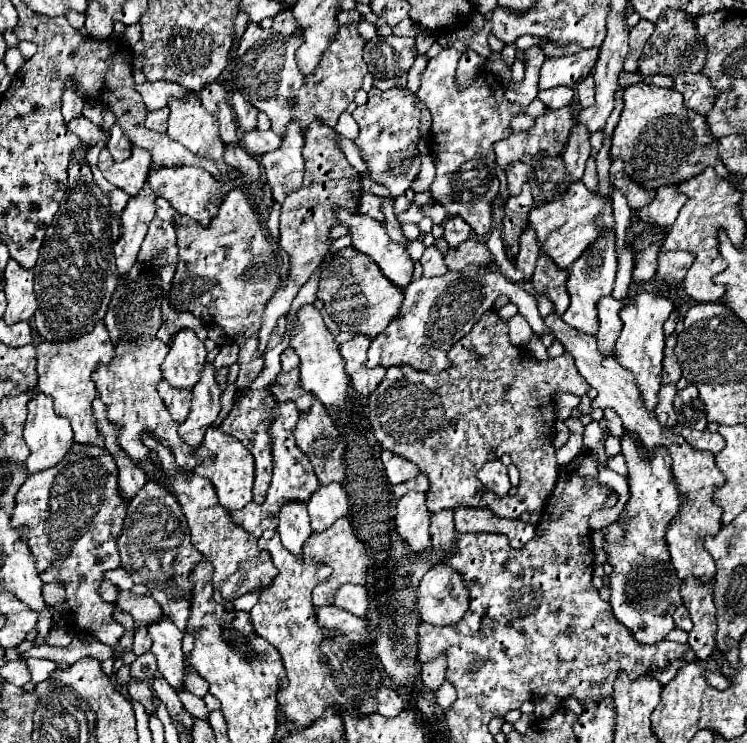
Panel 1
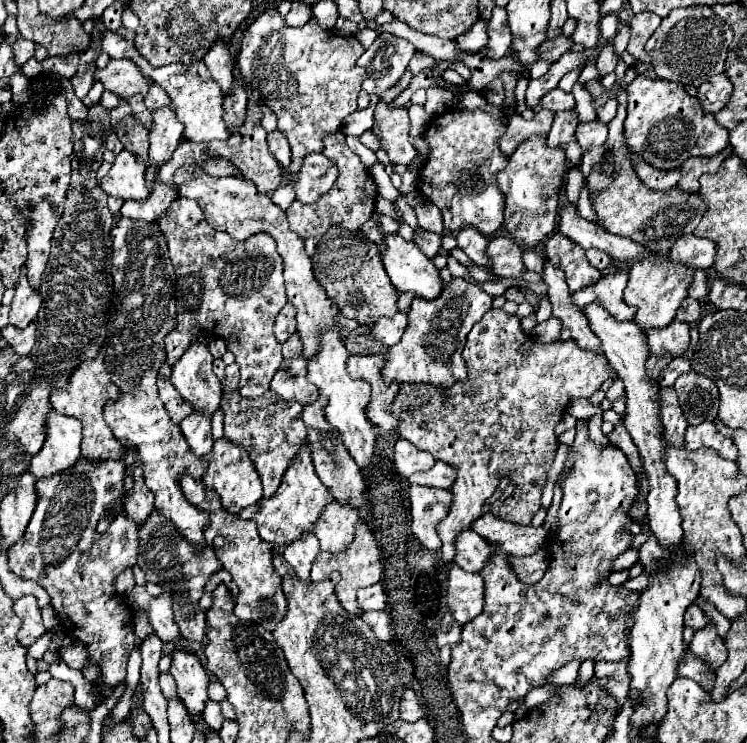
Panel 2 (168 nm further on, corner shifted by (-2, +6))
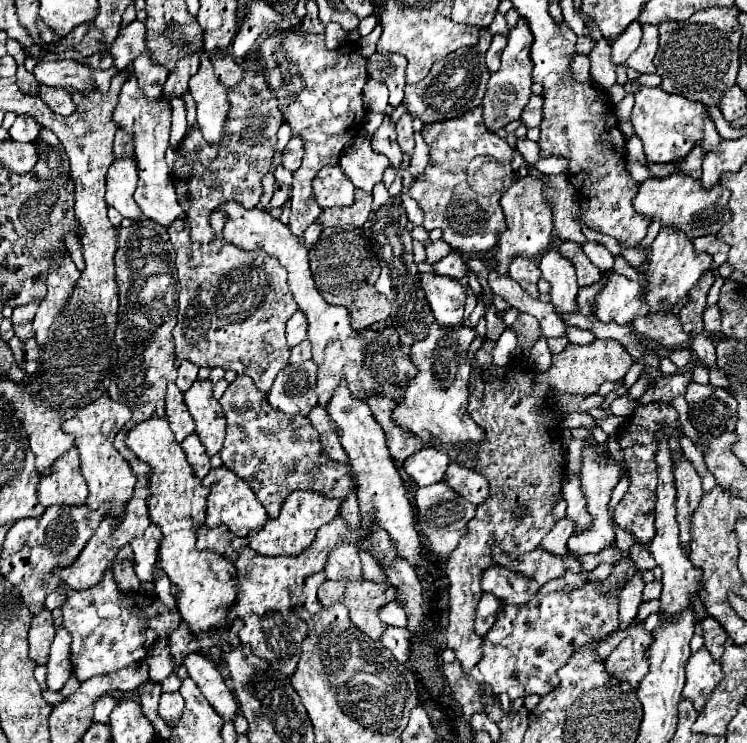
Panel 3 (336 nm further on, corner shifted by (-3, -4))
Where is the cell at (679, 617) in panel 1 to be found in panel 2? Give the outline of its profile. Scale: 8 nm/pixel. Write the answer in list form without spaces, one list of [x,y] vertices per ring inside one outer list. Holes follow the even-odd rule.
[[[691,605],[689,611],[685,613],[685,625],[687,627],[693,627],[697,631],[701,627],[707,627],[709,625],[709,619],[707,619],[707,615],[697,605]]]

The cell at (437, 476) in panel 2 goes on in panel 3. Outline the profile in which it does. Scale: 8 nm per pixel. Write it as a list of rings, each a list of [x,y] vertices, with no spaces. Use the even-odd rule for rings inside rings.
[[[458,463],[448,465],[442,483],[452,487],[460,497],[464,497],[466,501],[470,501],[474,505],[482,503],[482,499],[486,499],[486,495],[488,495],[486,479],[470,469],[464,469]]]

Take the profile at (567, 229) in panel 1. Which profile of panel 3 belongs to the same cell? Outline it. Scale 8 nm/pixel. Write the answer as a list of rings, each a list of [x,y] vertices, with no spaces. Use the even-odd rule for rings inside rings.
[[[670,175],[666,179],[648,179],[640,183],[640,189],[634,197],[634,211],[650,217],[652,221],[660,221],[662,227],[674,227],[680,233],[686,233],[688,239],[696,239],[702,235],[714,235],[720,231],[722,223],[730,221],[728,209],[730,193],[722,189],[718,183],[706,191],[702,185],[684,175]]]

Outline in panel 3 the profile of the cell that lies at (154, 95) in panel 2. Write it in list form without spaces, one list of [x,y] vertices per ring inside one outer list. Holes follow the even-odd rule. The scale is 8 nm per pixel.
[[[144,51],[142,55],[136,57],[134,73],[132,75],[136,77],[138,87],[142,89],[142,93],[150,101],[156,101],[162,95],[162,87],[166,83],[168,71],[164,67],[158,67],[158,65],[150,63],[150,55],[148,55],[148,51]]]

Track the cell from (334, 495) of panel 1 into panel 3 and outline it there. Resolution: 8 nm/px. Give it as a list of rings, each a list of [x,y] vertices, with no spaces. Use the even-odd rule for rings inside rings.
[[[352,543],[336,545],[326,557],[326,577],[328,579],[360,579],[362,567],[358,557],[358,547]]]

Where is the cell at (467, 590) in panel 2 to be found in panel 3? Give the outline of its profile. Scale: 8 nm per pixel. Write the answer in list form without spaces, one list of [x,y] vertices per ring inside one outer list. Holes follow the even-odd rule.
[[[482,593],[480,595],[480,601],[476,605],[476,619],[474,619],[474,631],[482,637],[486,635],[486,631],[494,625],[494,619],[496,619],[496,613],[498,613],[498,607],[500,607],[500,599],[490,595],[490,593]]]

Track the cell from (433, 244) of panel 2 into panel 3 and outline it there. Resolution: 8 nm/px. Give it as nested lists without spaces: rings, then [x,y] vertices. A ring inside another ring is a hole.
[[[450,251],[444,259],[440,259],[438,263],[434,263],[432,267],[434,267],[434,273],[446,275],[446,277],[452,277],[452,279],[460,279],[468,271],[468,267],[464,265],[462,255],[458,251]]]

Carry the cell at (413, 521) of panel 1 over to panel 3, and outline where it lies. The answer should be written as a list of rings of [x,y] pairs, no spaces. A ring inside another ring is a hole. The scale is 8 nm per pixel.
[[[434,483],[428,487],[420,487],[416,491],[416,507],[418,510],[418,529],[426,539],[426,549],[436,555],[450,555],[458,539],[466,533],[466,523],[474,517],[476,507],[472,503],[466,503],[460,495],[456,495],[450,487],[444,483]]]

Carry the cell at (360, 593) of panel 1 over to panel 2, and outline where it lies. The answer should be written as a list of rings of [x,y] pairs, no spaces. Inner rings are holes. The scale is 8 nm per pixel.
[[[381,583],[359,589],[357,591],[357,601],[365,611],[385,611],[387,609],[387,591]]]

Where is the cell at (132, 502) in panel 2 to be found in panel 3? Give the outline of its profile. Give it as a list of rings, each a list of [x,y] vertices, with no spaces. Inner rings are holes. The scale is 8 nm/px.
[[[152,523],[142,537],[132,539],[130,547],[134,549],[136,561],[134,561],[134,571],[140,581],[152,581],[152,567],[158,557],[158,543],[160,543],[160,527]]]

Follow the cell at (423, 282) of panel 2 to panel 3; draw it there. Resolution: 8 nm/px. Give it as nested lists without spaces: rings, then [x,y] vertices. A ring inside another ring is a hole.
[[[420,273],[420,285],[430,303],[434,319],[442,327],[458,327],[464,319],[466,293],[456,279],[436,273]]]

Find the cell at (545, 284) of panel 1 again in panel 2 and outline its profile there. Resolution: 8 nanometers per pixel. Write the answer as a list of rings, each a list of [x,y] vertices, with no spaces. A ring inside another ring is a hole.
[[[555,233],[547,239],[545,255],[553,265],[565,269],[567,285],[569,285],[571,293],[575,293],[587,285],[593,285],[601,277],[601,271],[595,269],[587,261],[585,249],[561,233]]]

